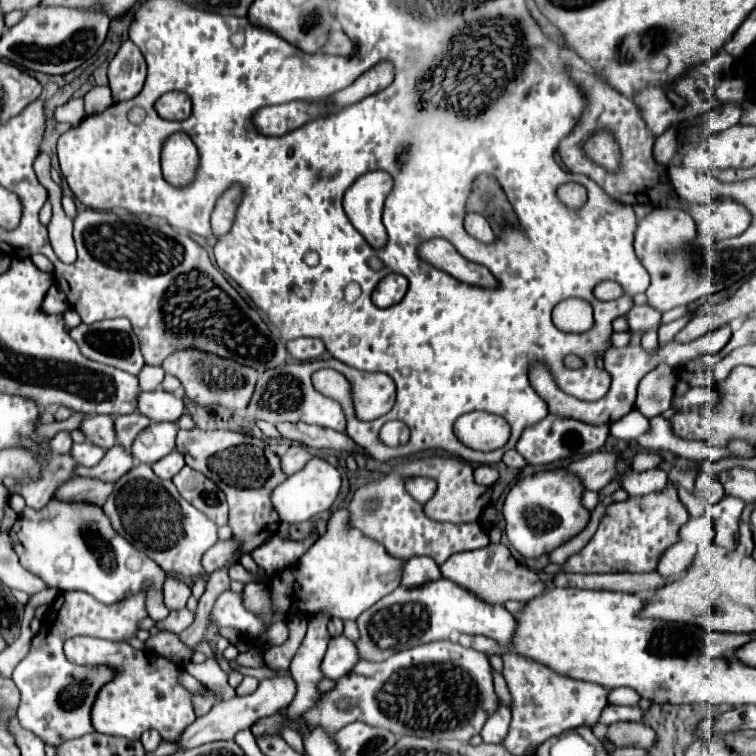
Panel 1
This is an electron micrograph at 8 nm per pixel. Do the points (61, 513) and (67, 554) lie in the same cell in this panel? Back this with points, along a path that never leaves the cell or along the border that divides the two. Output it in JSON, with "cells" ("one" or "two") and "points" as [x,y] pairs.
{"cells":"one","points":[[69,534]]}

